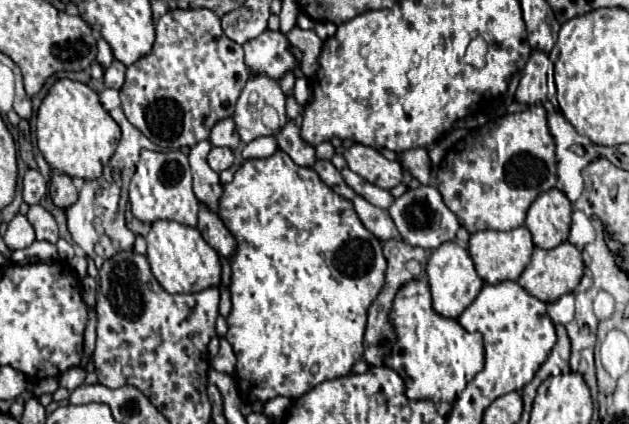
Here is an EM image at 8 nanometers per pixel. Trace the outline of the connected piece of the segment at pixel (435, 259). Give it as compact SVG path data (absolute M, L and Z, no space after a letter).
M443 242L437 250L433 250L427 262L427 280L431 284L433 308L447 318L459 318L461 310L465 310L465 306L473 302L473 298L479 294L483 286L483 280L475 270L469 250L461 248L457 242Z

